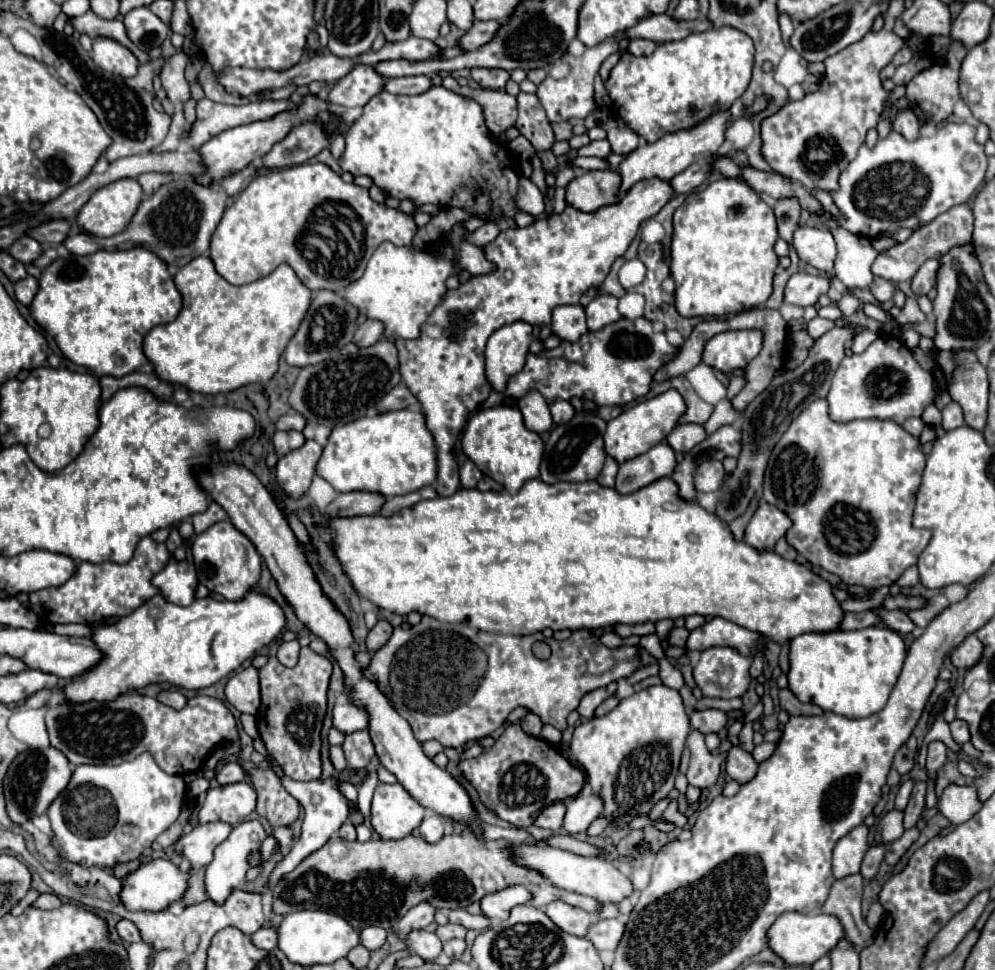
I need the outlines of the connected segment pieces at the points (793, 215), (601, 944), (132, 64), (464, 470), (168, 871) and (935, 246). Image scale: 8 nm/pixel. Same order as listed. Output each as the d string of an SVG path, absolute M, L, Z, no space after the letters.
M780 198L774 206L776 214L776 224L778 224L778 234L786 242L792 240L792 232L798 228L800 220L800 204L796 198Z
M598 920L590 926L586 940L590 940L596 950L614 950L622 938L624 924L620 920Z
M96 36L92 42L92 60L98 68L118 74L118 76L136 76L138 72L138 60L136 56L122 46L120 42L106 38L106 36Z
M466 460L460 468L460 482L464 488L476 488L478 480L482 478L482 472L476 468L476 464L472 460Z
M158 858L152 860L148 864L142 864L136 872L132 872L126 880L124 880L124 888L122 888L122 902L128 910L148 910L148 912L162 912L166 910L170 904L178 902L186 888L188 888L188 878L190 872L182 872L174 862L170 862L168 858Z
M968 204L954 206L952 210L940 214L936 220L932 220L930 224L918 228L906 242L896 244L886 252L880 252L876 262L872 264L874 276L886 278L890 282L910 280L916 274L916 270L922 266L922 262L926 262L928 258L940 258L956 246L966 246L972 240L972 222L974 222L974 216L972 216L972 208Z

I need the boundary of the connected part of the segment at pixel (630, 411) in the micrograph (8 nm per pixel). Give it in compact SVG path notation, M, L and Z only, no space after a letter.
M674 388L654 396L650 400L642 400L630 408L626 408L618 418L608 422L608 428L604 434L608 456L616 458L616 462L622 464L630 458L636 458L636 456L648 452L652 446L666 440L666 436L674 430L674 426L678 424L678 420L684 412L686 412L686 402L680 396L680 392Z

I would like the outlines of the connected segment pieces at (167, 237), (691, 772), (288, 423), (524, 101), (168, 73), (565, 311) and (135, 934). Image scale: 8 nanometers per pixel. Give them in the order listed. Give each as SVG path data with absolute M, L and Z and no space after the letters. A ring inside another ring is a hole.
M192 178L172 180L170 184L162 186L158 192L154 192L148 200L144 200L134 214L130 226L110 238L96 238L90 234L76 234L68 236L64 240L64 246L78 256L94 254L96 250L126 250L134 246L144 246L156 252L166 264L188 264L194 256L208 254L210 248L210 236L216 230L224 210L226 210L226 192L220 184L212 186L200 186ZM192 228L192 234L190 234Z
M692 730L688 736L688 748L692 752L690 768L686 772L688 784L692 784L700 790L714 786L718 780L718 774L720 774L722 760L708 752L708 748L704 744L704 736L696 734L696 730Z
M288 412L276 422L276 430L304 430L306 418L298 412Z
M520 92L516 100L518 100L516 128L520 130L520 134L524 134L536 150L550 150L554 144L554 132L536 94Z
M176 52L170 58L166 58L162 68L160 68L162 86L168 92L168 98L172 102L190 98L190 86L188 86L186 78L184 78L186 62L188 62L188 56L184 52Z
M580 304L576 306L558 306L552 312L552 332L566 342L578 342L586 328L586 314Z
M120 920L118 926L116 926L116 930L118 930L118 934L120 934L120 938L122 938L124 942L142 942L140 930L138 930L136 924L132 924L130 920Z

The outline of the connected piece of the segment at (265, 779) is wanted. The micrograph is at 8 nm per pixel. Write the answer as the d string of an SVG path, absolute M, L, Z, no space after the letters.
M272 768L266 770L250 770L250 776L254 780L254 788L258 792L258 808L256 812L264 816L274 828L276 826L288 826L298 818L300 804L296 798L292 798L272 772Z

